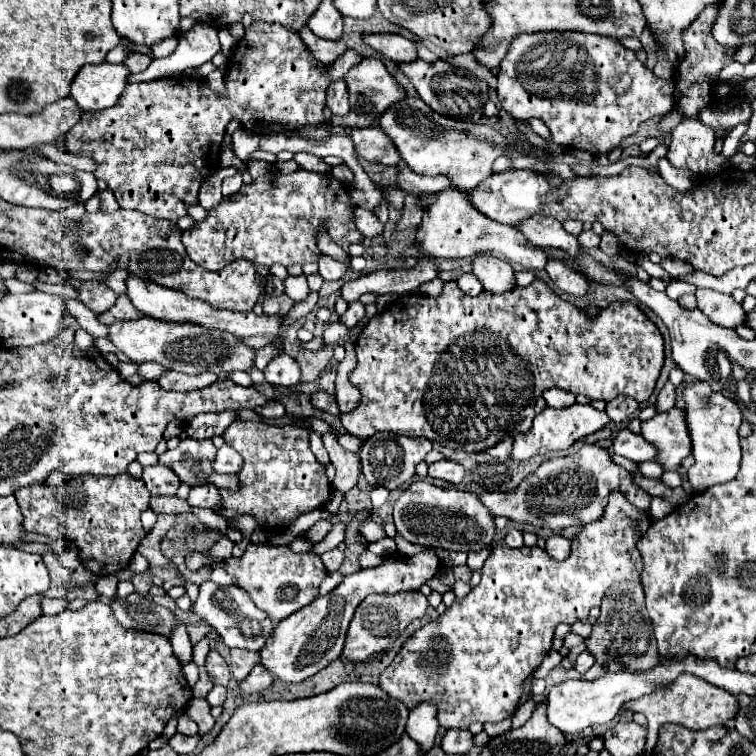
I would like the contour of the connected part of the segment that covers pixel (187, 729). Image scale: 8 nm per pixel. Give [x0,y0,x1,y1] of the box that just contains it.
[178,713,198,735]

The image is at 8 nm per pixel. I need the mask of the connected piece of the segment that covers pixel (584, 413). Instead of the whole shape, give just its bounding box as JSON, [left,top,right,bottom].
[512,403,608,461]

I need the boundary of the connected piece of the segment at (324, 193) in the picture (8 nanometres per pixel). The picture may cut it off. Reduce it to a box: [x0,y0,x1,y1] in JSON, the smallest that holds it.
[182,169,364,271]

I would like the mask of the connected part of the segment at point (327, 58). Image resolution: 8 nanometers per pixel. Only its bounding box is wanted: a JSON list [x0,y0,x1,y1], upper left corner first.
[298,27,348,65]

